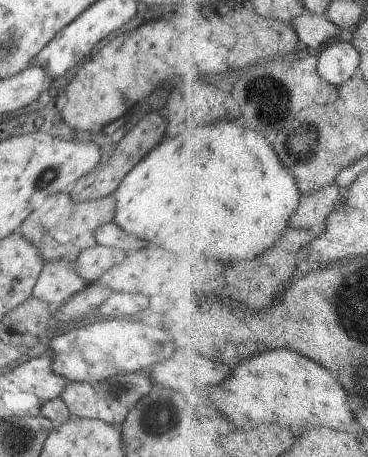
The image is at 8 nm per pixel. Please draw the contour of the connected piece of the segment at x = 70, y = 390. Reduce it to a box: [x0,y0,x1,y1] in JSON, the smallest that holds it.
[60,377,140,427]

